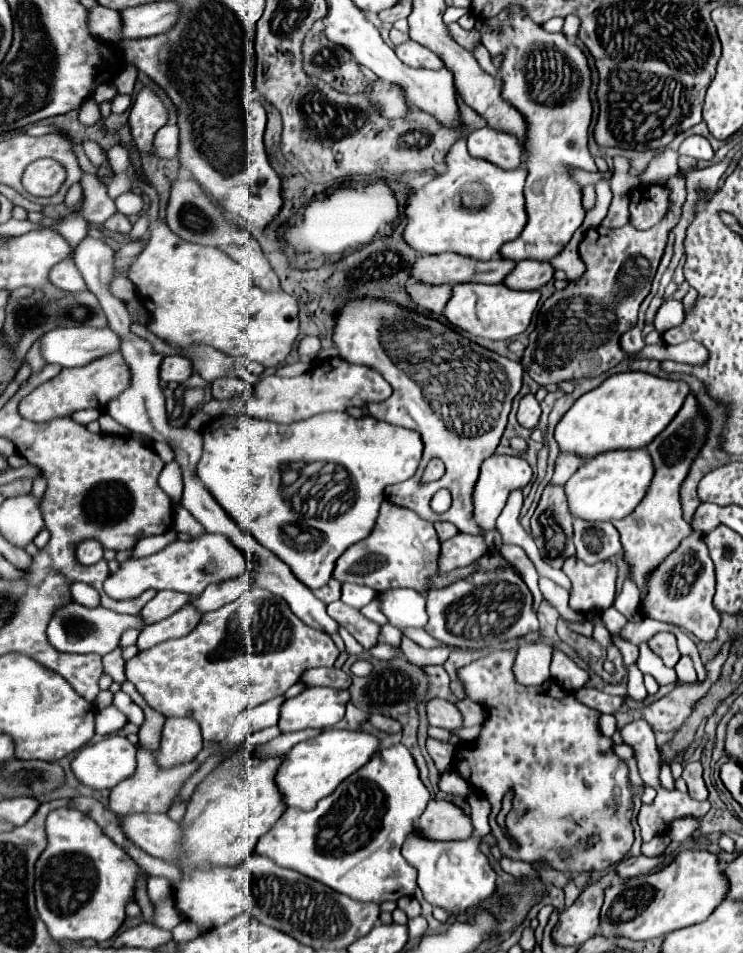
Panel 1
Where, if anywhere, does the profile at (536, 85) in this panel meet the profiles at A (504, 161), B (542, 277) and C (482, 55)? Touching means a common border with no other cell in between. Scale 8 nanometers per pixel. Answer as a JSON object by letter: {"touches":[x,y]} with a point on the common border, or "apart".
{"A":{"touches":[522,155]},"B":{"touches":[533,259]},"C":{"touches":[487,50]}}

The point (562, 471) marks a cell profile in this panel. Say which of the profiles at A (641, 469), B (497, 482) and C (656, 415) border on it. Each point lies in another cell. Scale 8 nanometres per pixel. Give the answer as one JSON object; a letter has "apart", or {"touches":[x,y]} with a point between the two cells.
{"A":{"touches":[574,472]},"B":"apart","C":{"touches":[573,453]}}

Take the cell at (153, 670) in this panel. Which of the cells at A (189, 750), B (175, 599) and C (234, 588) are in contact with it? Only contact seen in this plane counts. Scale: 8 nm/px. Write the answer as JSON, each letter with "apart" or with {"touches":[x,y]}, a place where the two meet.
{"A":{"touches":[193,720]},"B":"apart","C":{"touches":[228,602]}}

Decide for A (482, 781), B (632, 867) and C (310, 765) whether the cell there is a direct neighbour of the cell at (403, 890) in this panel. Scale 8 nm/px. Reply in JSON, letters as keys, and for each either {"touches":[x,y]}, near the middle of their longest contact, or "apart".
{"A":"apart","B":"apart","C":{"touches":[335,789]}}

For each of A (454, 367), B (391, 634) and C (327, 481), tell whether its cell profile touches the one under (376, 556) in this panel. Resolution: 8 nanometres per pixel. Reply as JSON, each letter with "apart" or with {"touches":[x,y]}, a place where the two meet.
{"A":{"touches":[411,510]},"B":"apart","C":{"touches":[358,540]}}

